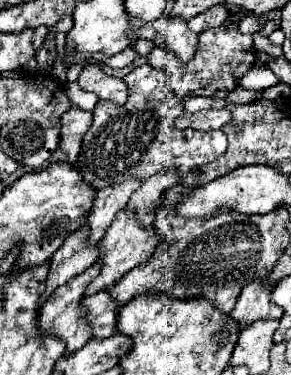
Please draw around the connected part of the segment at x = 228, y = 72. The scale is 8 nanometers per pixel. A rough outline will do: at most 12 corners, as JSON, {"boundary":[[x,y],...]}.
{"boundary":[[240,19],[200,33],[192,61],[170,55],[166,87],[180,99],[234,91],[256,49]]}

